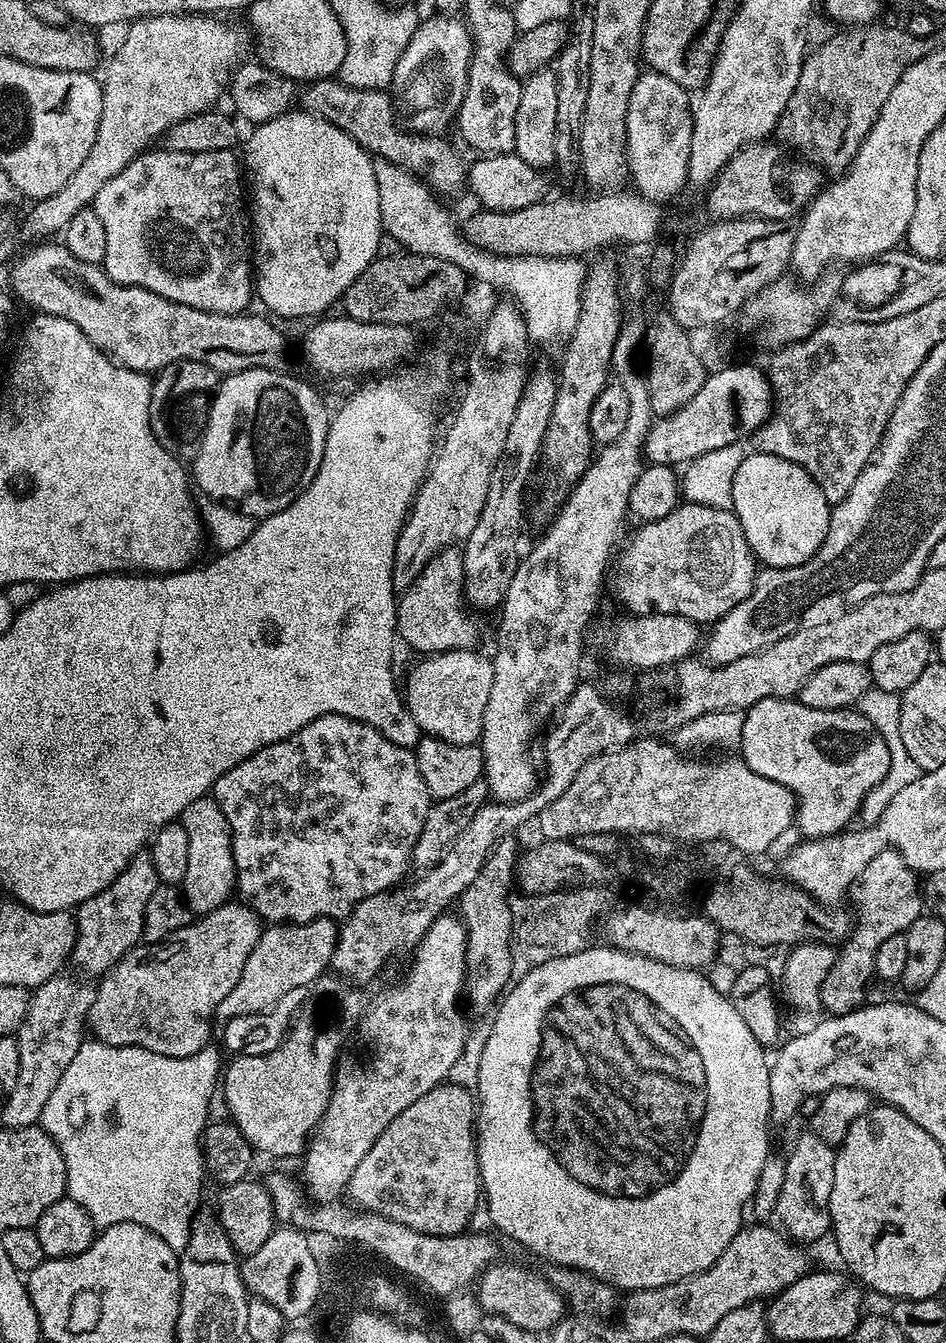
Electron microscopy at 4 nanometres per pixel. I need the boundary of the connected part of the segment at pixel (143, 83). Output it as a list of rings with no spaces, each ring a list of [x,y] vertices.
[[[181,14],[179,16],[146,16],[127,25],[128,33],[124,36],[124,41],[116,48],[116,53],[108,60],[108,69],[102,75],[102,114],[98,122],[98,134],[94,138],[94,146],[90,146],[90,154],[86,154],[82,166],[78,166],[78,170],[74,170],[74,174],[70,174],[70,178],[66,178],[66,186],[62,186],[62,190],[58,190],[52,196],[48,196],[44,200],[37,200],[31,205],[32,209],[24,216],[24,222],[20,229],[17,230],[16,236],[24,243],[24,246],[32,246],[37,242],[47,241],[49,238],[56,238],[63,233],[64,228],[70,222],[70,218],[74,218],[74,214],[78,214],[78,210],[89,207],[92,199],[98,194],[98,190],[102,190],[102,186],[106,186],[106,182],[110,182],[110,178],[114,178],[129,164],[134,157],[139,156],[141,152],[151,149],[156,139],[163,137],[170,130],[170,126],[174,126],[178,122],[182,122],[188,116],[199,116],[200,113],[209,111],[213,107],[212,104],[220,96],[220,91],[225,91],[226,85],[230,80],[230,73],[241,63],[240,55],[244,52],[244,36],[232,24],[227,24],[227,19],[217,18],[212,14]]]

